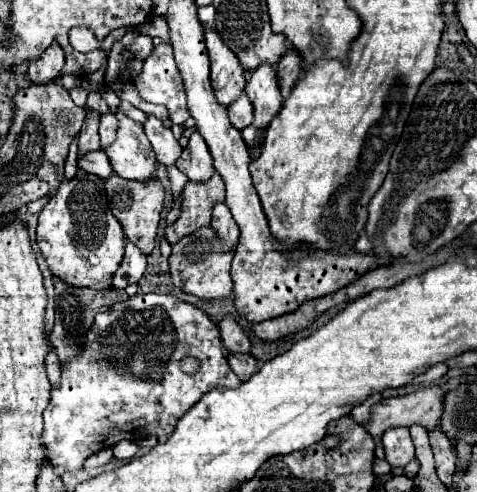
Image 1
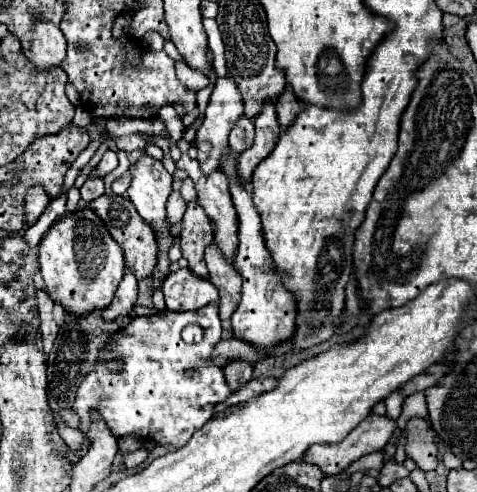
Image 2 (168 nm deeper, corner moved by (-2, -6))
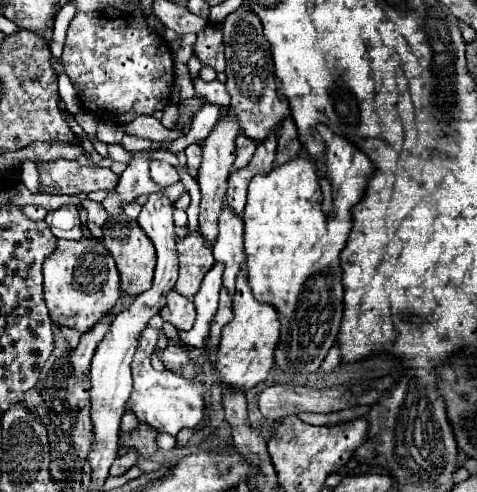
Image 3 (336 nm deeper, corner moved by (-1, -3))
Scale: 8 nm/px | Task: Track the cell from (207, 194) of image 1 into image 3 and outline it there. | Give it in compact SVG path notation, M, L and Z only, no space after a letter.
M192 233L184 239L178 239L178 265L180 265L180 277L176 281L174 291L186 297L194 297L200 289L200 283L204 275L214 265L212 249L206 245L204 237L200 233Z

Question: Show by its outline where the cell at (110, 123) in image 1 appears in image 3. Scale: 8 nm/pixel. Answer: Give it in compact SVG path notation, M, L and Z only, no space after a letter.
M58 159L36 165L40 175L40 193L50 195L80 195L98 189L114 189L118 175L112 169L81 165L78 161Z

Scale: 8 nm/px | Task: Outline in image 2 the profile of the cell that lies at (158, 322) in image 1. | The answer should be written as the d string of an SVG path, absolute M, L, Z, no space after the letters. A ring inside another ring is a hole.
M219 302L207 304L205 308L201 308L199 312L171 312L171 310L163 310L163 312L153 312L147 316L133 316L131 322L127 324L127 328L113 332L107 336L107 340L103 342L103 346L99 348L99 358L95 364L95 370L91 370L83 382L77 388L77 396L73 400L73 412L79 416L79 432L85 436L85 442L73 450L67 446L67 460L71 464L79 462L79 458L83 458L83 454L87 454L89 450L89 438L87 432L91 428L93 422L93 414L99 414L101 420L107 424L107 428L111 430L113 436L121 438L121 436L129 436L135 434L139 438L147 438L155 444L163 444L163 446L175 446L181 448L195 430L199 430L211 416L213 410L219 402L225 402L231 396L231 388L227 386L225 374L221 366L215 366L211 354L215 350L215 346L221 342L221 318L219 318ZM187 324L199 324L203 328L203 340L199 344L185 344L181 338L181 330ZM105 356L113 356L121 360L121 368L119 370L107 370L107 358ZM187 368L195 368L197 374L195 376L187 376L185 370Z

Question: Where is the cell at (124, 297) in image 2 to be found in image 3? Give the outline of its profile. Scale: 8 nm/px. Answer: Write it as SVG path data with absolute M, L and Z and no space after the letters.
M106 315L96 327L92 327L88 333L84 333L84 335L80 337L78 347L72 351L70 363L72 363L72 367L74 367L74 377L76 377L76 379L86 379L86 377L88 377L92 355L94 355L94 351L96 351L96 345L100 343L100 339L102 339L102 337L106 335L106 331L110 329L110 319L112 319L112 315Z

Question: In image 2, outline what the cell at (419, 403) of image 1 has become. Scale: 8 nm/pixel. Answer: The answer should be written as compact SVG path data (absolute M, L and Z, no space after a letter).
M369 414L357 428L353 428L347 438L339 444L315 444L303 460L315 462L325 476L339 474L345 466L355 462L357 458L383 450L385 444L391 440L391 436L397 430L397 420L389 416L379 416L379 414Z

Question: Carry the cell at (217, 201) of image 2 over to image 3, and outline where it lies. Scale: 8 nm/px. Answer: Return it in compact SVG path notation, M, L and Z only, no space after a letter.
M228 207L222 209L220 215L220 235L213 245L213 255L216 261L226 265L224 271L224 287L230 295L234 295L236 277L240 275L242 267L246 265L244 255L244 223L242 217L234 215Z

